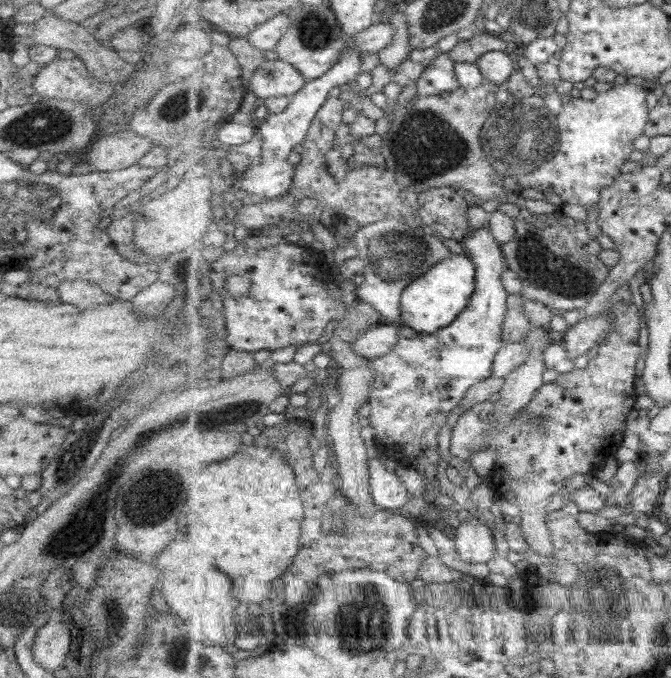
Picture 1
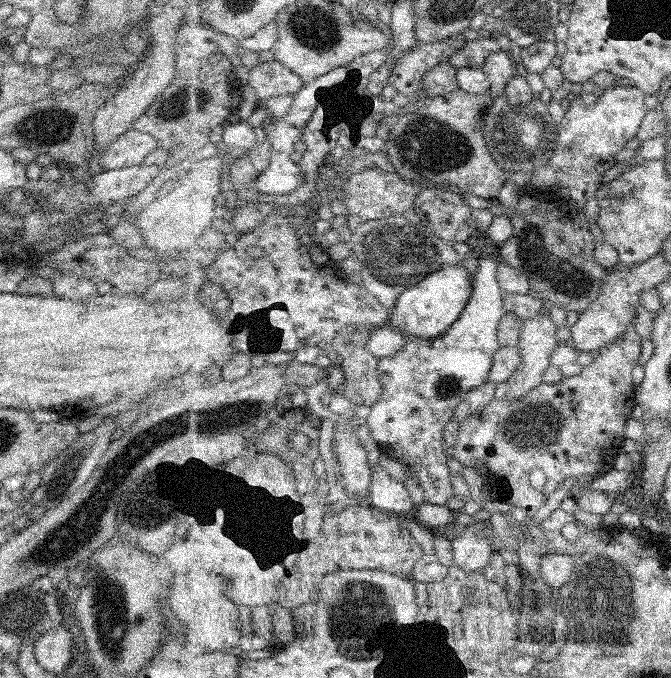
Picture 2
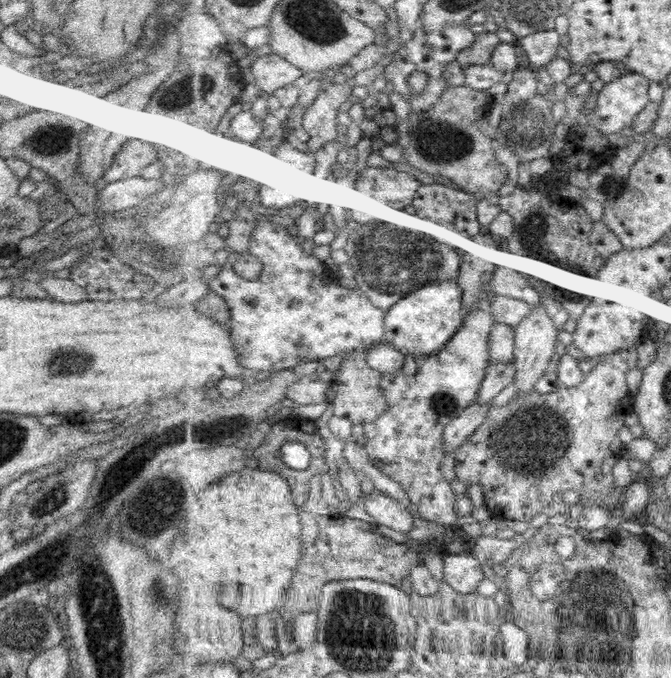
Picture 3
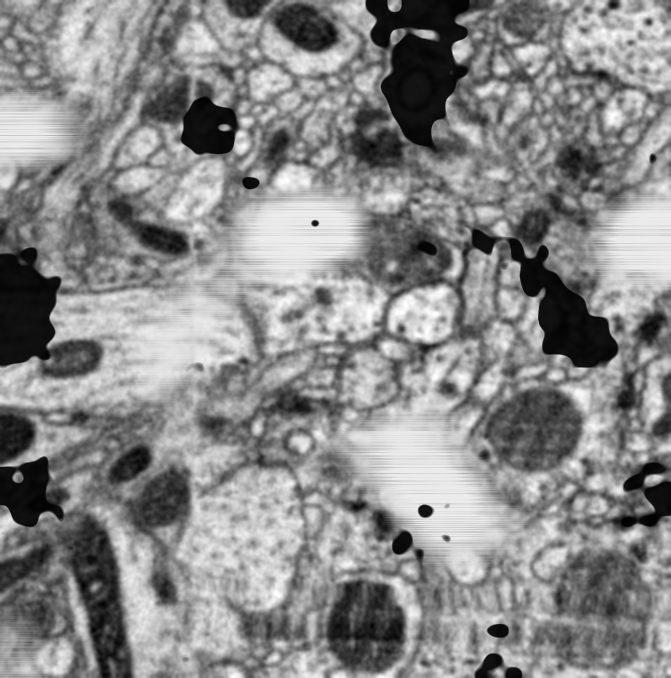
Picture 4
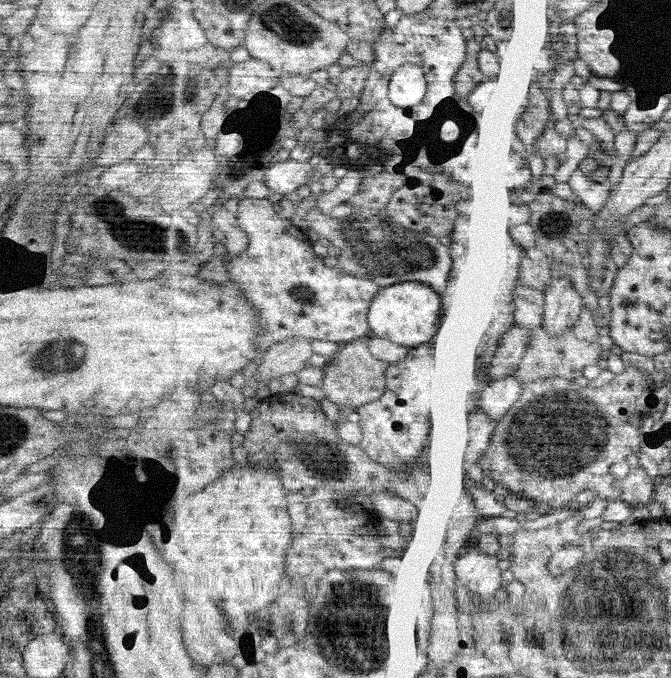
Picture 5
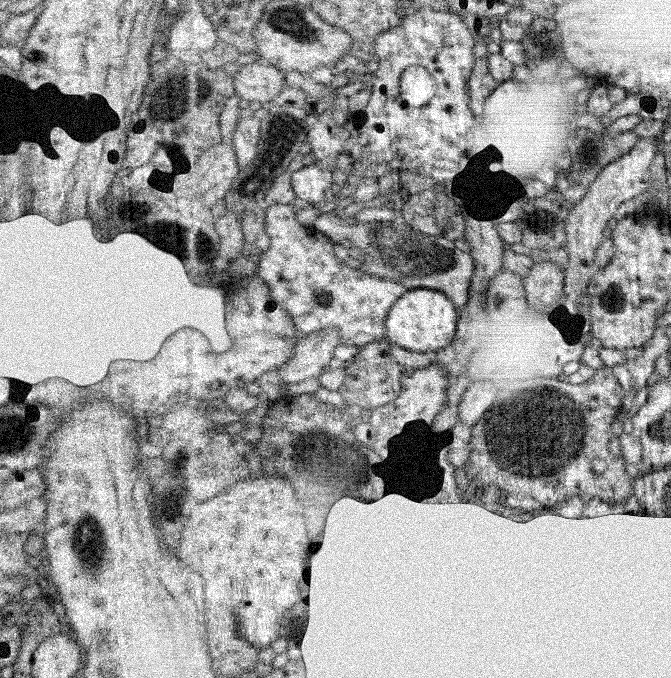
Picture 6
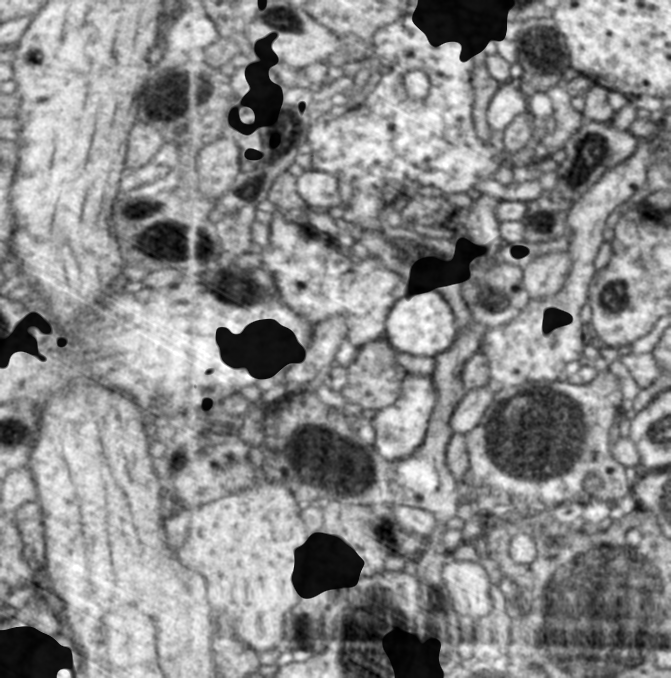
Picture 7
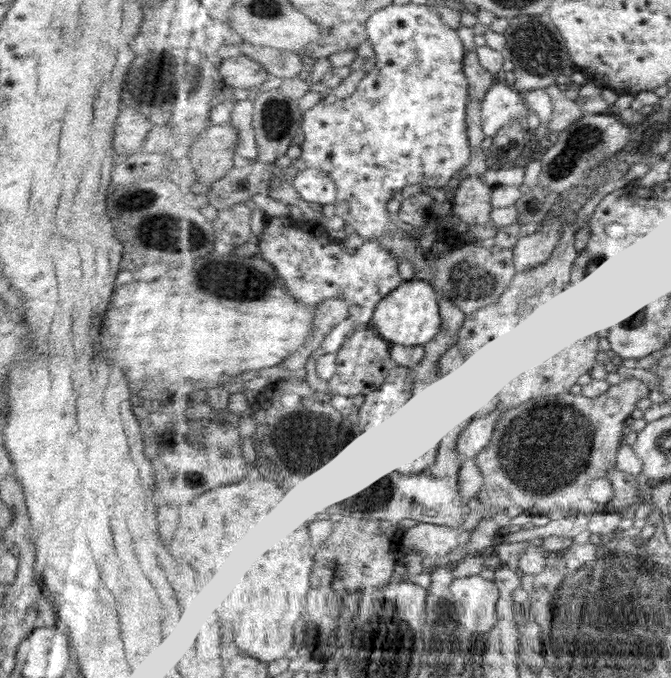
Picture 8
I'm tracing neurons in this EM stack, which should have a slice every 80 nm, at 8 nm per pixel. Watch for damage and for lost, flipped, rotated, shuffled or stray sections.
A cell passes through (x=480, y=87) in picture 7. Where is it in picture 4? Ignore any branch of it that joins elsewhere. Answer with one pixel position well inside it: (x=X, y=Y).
(x=479, y=70)

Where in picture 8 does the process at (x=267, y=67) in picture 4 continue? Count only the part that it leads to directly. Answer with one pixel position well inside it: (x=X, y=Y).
(x=242, y=72)

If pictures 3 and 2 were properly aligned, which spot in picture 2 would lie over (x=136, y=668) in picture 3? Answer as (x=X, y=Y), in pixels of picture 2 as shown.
(x=140, y=658)

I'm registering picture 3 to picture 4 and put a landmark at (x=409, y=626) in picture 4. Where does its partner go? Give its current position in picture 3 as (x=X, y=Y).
(x=405, y=637)

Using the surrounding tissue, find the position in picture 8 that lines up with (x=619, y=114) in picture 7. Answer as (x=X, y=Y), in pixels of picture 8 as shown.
(x=613, y=107)

